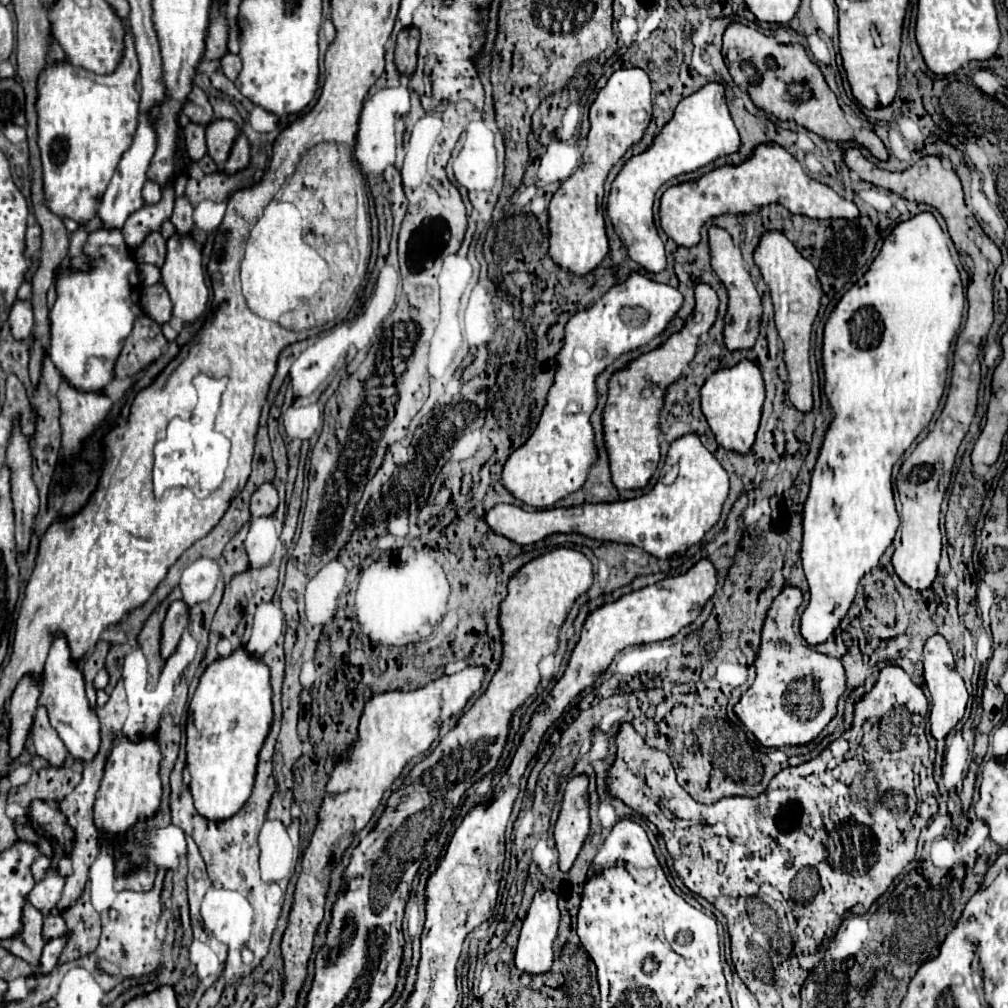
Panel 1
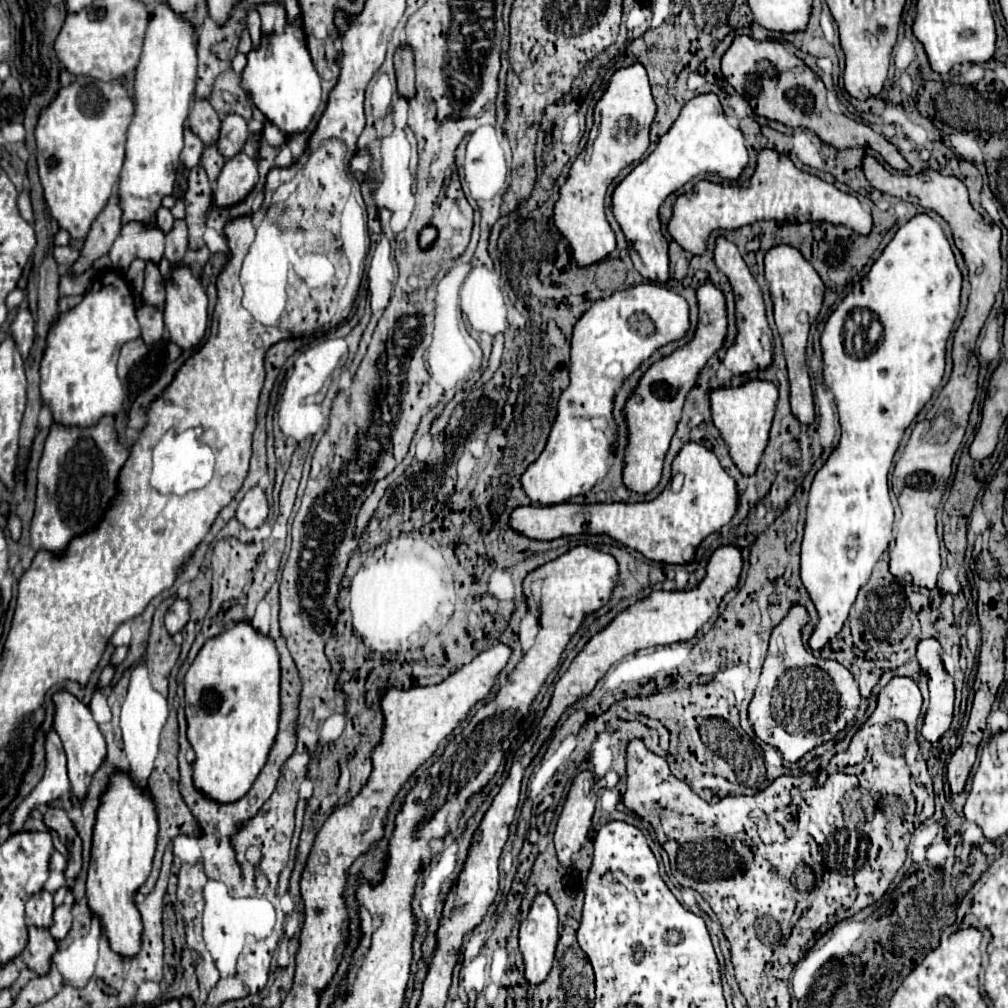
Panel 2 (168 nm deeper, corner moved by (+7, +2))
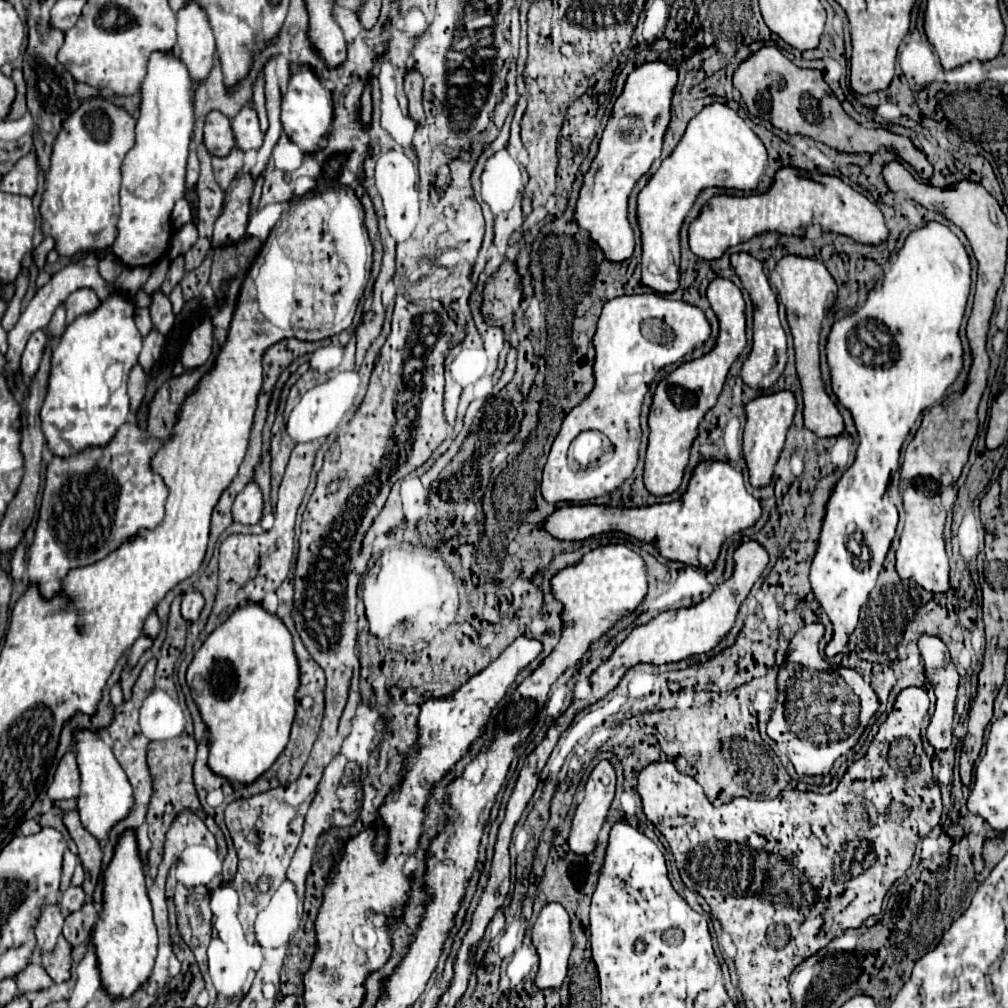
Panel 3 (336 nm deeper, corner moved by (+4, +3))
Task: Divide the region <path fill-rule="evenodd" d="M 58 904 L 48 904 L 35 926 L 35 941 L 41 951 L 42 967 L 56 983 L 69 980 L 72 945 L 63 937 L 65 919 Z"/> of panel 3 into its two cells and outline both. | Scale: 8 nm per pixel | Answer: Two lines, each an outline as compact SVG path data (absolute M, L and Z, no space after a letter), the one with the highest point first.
M48 904L35 926L35 941L40 951L53 951L60 935L63 935L65 919L58 904Z
M60 935L53 951L41 951L42 967L54 982L62 983L73 977L70 973L72 949L72 945Z

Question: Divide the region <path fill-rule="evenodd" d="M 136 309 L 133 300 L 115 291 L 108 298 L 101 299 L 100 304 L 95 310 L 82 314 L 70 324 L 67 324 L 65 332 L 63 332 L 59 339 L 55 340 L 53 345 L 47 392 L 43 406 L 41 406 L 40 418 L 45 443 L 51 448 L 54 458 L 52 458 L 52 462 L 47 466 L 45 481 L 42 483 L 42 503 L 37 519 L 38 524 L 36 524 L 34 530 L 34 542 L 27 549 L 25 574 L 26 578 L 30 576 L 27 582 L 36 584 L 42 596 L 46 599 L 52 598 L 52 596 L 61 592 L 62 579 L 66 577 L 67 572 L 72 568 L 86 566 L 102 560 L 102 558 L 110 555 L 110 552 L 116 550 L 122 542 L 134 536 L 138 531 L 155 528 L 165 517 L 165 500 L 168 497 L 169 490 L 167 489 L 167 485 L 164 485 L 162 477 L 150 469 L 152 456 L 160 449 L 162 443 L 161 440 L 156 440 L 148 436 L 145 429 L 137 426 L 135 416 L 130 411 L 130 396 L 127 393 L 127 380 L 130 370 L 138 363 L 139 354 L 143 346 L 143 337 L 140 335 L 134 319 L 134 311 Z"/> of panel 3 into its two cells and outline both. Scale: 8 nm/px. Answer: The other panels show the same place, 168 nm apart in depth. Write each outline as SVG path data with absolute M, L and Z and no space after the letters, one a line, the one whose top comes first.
M115 291L108 298L101 299L95 310L67 324L65 332L55 340L46 397L40 411L42 433L52 454L68 457L86 447L102 447L109 444L122 424L136 423L130 411L130 396L127 393L130 370L138 363L143 346L143 337L134 319L136 309L133 300Z
M126 422L118 428L109 444L86 447L72 456L54 455L47 466L42 503L34 530L34 542L28 546L26 578L38 586L44 598L61 592L62 579L72 568L98 562L110 555L122 542L143 529L153 529L165 517L165 500L169 490L162 477L150 469L150 461L162 446L161 440L148 436L136 423Z

